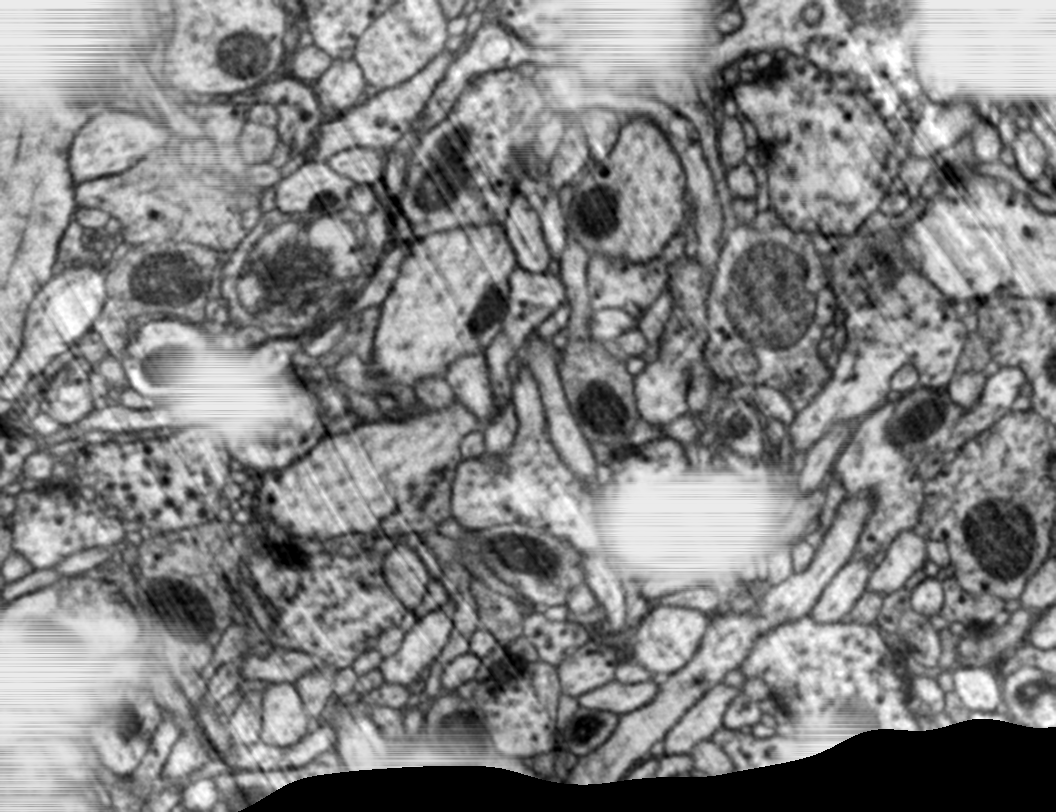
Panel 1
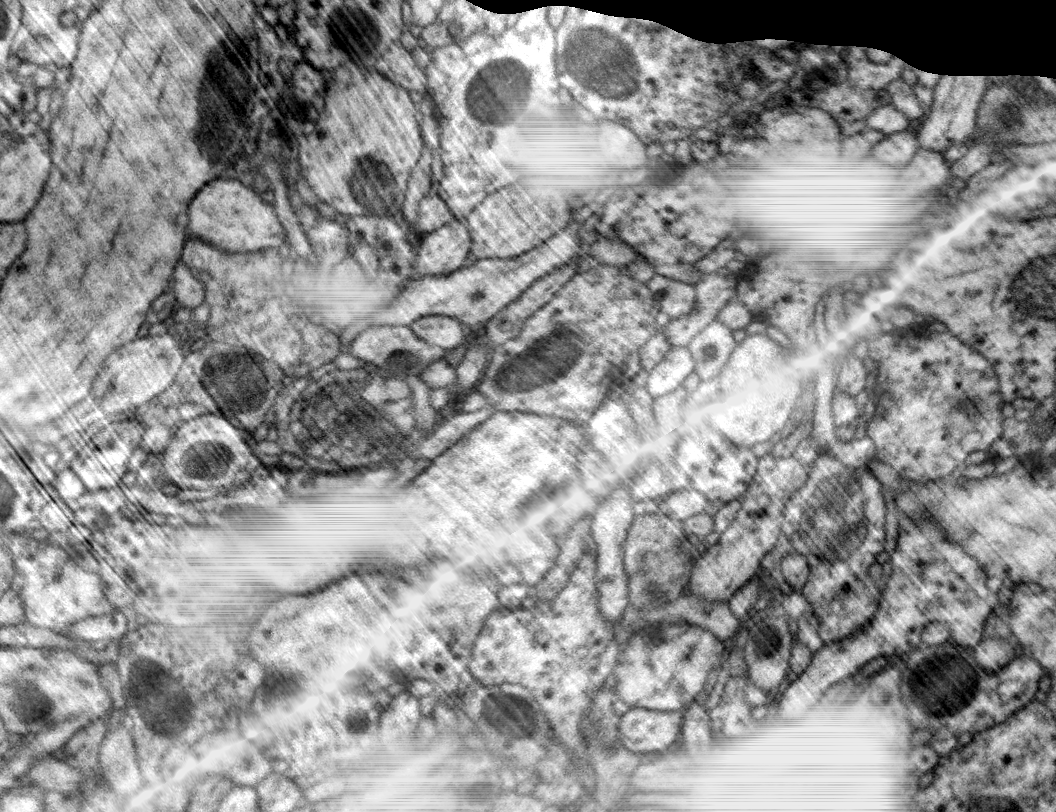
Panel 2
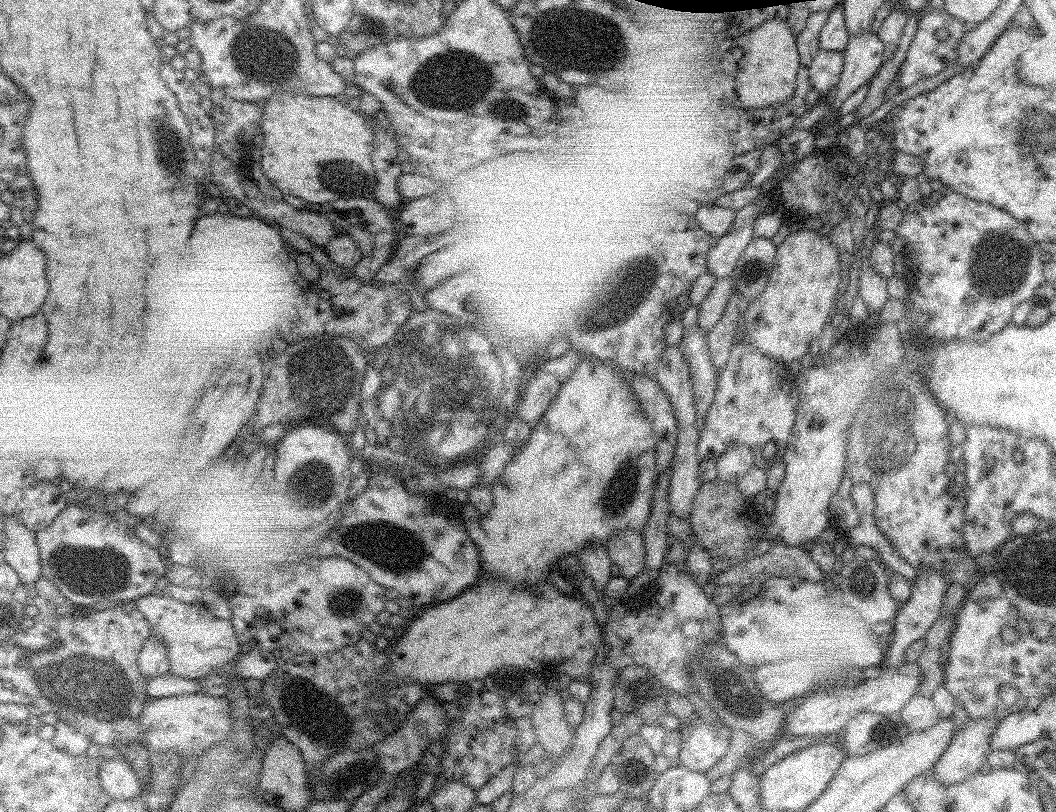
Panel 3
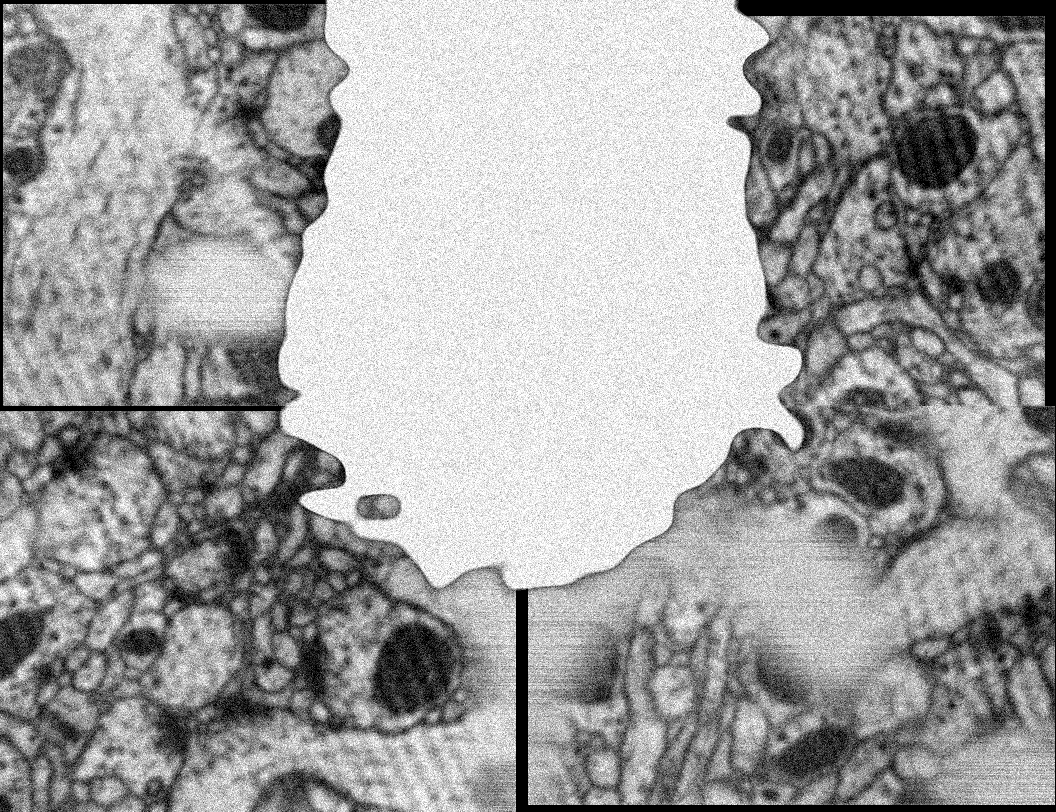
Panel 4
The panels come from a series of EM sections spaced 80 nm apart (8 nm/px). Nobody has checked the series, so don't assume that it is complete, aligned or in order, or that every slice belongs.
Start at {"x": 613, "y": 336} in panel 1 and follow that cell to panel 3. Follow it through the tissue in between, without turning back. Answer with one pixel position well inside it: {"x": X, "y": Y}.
{"x": 731, "y": 466}

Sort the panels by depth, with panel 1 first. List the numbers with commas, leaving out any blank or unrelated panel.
1, 2, 3, 4

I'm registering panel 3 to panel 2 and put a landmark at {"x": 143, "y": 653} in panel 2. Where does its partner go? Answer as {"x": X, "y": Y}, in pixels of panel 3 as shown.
{"x": 294, "y": 681}

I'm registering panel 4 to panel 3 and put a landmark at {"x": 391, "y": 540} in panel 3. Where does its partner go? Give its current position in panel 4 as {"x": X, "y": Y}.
{"x": 872, "y": 472}

